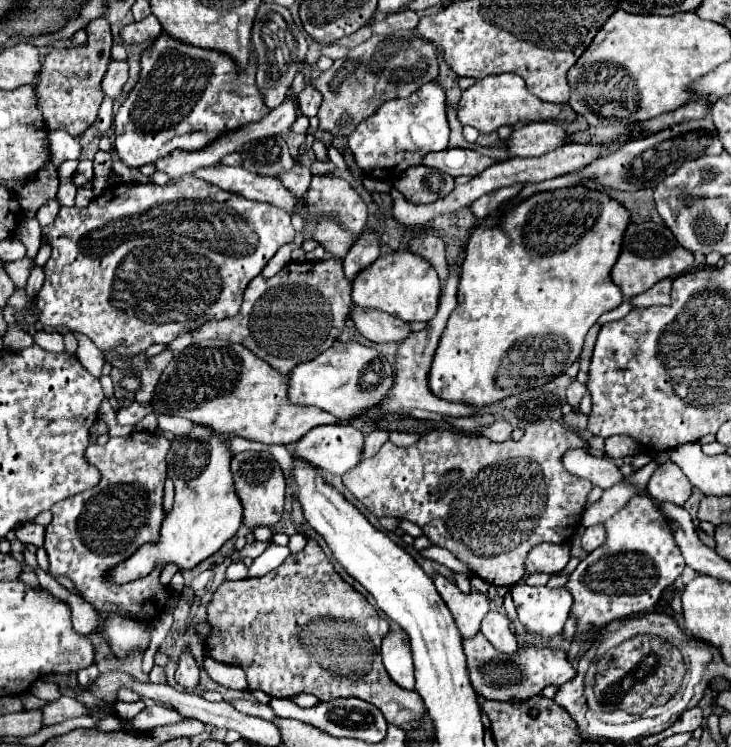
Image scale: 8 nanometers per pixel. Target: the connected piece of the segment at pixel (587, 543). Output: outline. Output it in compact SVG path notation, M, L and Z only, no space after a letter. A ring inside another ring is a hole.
M594 525L588 527L582 535L582 549L584 551L594 551L606 541L606 527L604 525Z

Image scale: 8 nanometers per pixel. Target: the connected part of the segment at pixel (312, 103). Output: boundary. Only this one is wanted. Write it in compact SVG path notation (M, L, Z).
M306 83L306 89L298 95L298 105L300 105L302 115L314 117L318 113L320 101L322 101L322 93L318 93L318 89L314 89L310 83Z

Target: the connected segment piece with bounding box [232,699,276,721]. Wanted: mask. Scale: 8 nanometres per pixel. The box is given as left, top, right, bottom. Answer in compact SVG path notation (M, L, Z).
M234 699L232 705L240 711L240 713L246 713L246 715L254 715L254 717L260 717L260 719L276 719L274 711L268 707L268 705L262 705L258 701L248 701L248 699Z

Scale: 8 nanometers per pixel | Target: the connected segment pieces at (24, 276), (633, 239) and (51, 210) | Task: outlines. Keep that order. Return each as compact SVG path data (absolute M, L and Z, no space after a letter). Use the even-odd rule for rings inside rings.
M24 257L16 263L6 263L6 271L10 275L10 279L14 281L16 289L26 289L26 281L28 281L28 275L34 267L34 259L32 257Z
M630 223L622 239L620 257L612 269L612 281L620 287L624 299L632 299L648 291L654 283L658 283L664 277L678 277L692 265L692 261L694 261L694 255L678 245L678 241L674 239L674 235L666 225Z
M54 197L54 199L48 199L48 201L38 209L38 213L36 213L40 225L42 225L42 227L44 227L44 225L50 225L50 223L56 219L58 209L60 209L58 199L56 199L56 197Z

